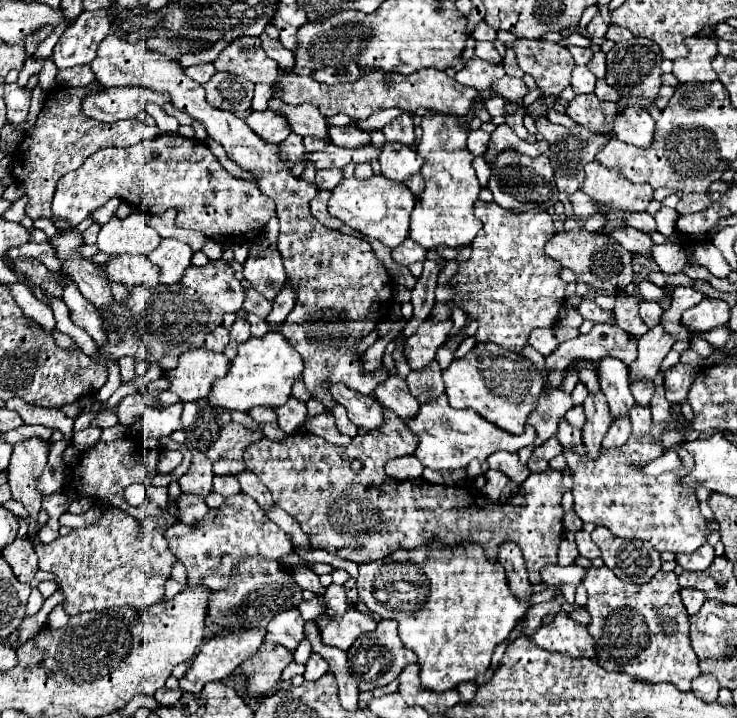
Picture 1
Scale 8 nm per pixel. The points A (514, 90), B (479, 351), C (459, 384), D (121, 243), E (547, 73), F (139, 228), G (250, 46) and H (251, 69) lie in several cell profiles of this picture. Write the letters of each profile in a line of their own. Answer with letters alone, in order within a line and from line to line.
A
B C
D F
E
G H

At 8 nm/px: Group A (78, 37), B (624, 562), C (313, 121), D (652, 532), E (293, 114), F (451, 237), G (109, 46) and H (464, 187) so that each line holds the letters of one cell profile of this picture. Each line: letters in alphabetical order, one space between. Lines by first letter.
A
B
C E
D
F H
G

